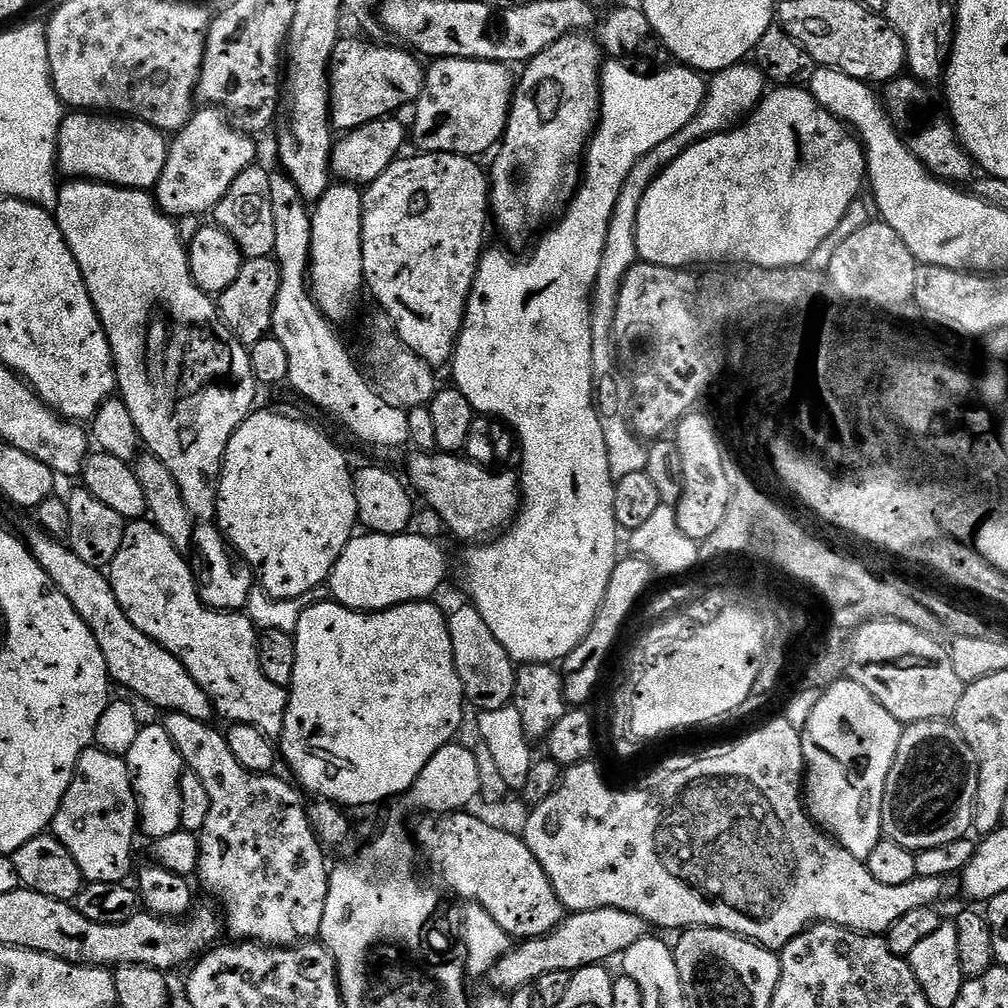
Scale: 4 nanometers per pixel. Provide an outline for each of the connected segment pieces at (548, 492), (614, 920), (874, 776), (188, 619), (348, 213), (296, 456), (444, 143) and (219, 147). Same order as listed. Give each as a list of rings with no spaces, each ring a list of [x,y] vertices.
[[[612,58],[603,65],[600,74],[600,115],[598,117],[598,123],[595,125],[594,131],[586,145],[586,155],[582,160],[582,179],[580,181],[580,187],[576,189],[576,195],[572,197],[572,203],[568,205],[566,214],[561,215],[559,219],[555,221],[543,233],[544,241],[533,250],[532,256],[525,258],[521,264],[515,264],[510,257],[504,252],[491,252],[491,250],[485,251],[480,257],[480,269],[476,271],[476,281],[472,283],[472,293],[468,299],[468,305],[466,306],[466,314],[464,315],[464,325],[460,331],[460,337],[456,343],[456,352],[453,354],[450,361],[450,369],[452,368],[452,380],[451,383],[462,394],[466,394],[466,398],[470,402],[470,406],[477,413],[485,416],[494,416],[504,421],[509,426],[517,426],[521,424],[524,429],[518,432],[518,444],[522,449],[522,465],[524,469],[519,469],[518,479],[520,481],[520,491],[522,493],[522,503],[518,509],[518,515],[514,523],[503,534],[497,535],[495,538],[489,539],[487,542],[477,543],[464,556],[464,580],[468,583],[468,592],[472,595],[470,600],[471,607],[478,610],[478,614],[482,614],[482,618],[486,618],[486,626],[490,626],[490,630],[494,634],[494,638],[498,638],[498,642],[502,642],[502,646],[506,650],[506,654],[510,654],[510,658],[517,665],[521,664],[551,664],[555,665],[557,662],[563,662],[563,660],[575,650],[576,647],[582,642],[582,638],[586,638],[586,634],[590,634],[590,630],[594,626],[594,618],[598,614],[598,610],[602,606],[602,598],[606,594],[606,586],[610,586],[610,578],[614,574],[614,566],[618,559],[618,553],[616,553],[616,535],[618,535],[618,529],[616,526],[616,519],[614,518],[614,490],[616,489],[616,480],[610,474],[610,458],[608,457],[608,451],[606,450],[606,438],[602,434],[602,422],[600,421],[600,413],[598,411],[598,401],[594,395],[594,377],[592,374],[592,287],[596,284],[598,278],[598,266],[602,266],[602,250],[606,246],[606,234],[608,233],[608,223],[610,218],[614,214],[614,206],[618,202],[618,194],[622,190],[622,186],[626,182],[626,178],[630,174],[630,170],[634,170],[634,166],[643,158],[644,155],[649,154],[654,150],[656,146],[661,145],[671,136],[674,136],[677,132],[682,130],[688,122],[702,107],[705,97],[706,80],[701,73],[687,67],[687,66],[675,66],[676,68],[668,68],[665,72],[656,72],[653,76],[639,76],[636,72],[631,72],[627,68],[627,63],[621,62],[619,59]]]
[[[599,908],[565,915],[557,928],[545,936],[521,940],[501,958],[487,975],[491,987],[500,993],[511,994],[519,988],[535,985],[542,974],[554,974],[554,970],[574,973],[579,968],[603,965],[604,960],[623,957],[627,948],[634,946],[643,936],[649,935],[650,925],[638,914],[630,914],[617,908]]]
[[[843,678],[823,690],[821,701],[810,714],[809,721],[800,733],[806,765],[808,814],[821,832],[831,836],[836,843],[850,850],[850,854],[854,854],[854,858],[859,860],[867,861],[870,850],[874,850],[874,846],[878,846],[882,838],[882,798],[890,766],[894,766],[894,758],[898,754],[901,731],[900,721],[895,720],[873,698],[870,690],[862,690],[858,682]]]
[[[147,518],[125,523],[122,547],[118,554],[114,554],[114,562],[107,569],[106,575],[112,582],[118,606],[122,606],[126,618],[130,618],[130,622],[134,622],[142,634],[174,654],[174,658],[186,666],[194,682],[206,690],[217,717],[225,716],[225,721],[254,726],[269,738],[280,737],[288,709],[289,689],[274,686],[274,682],[262,674],[262,666],[258,662],[256,625],[247,614],[217,612],[215,608],[200,601],[200,592],[196,589],[196,573],[193,572],[191,563],[186,559],[185,553],[176,549],[174,542],[170,542],[170,538],[158,530],[156,524]]]
[[[333,183],[322,199],[315,201],[312,213],[312,262],[310,291],[316,305],[333,325],[341,326],[356,312],[360,291],[365,291],[362,266],[362,222],[364,197],[359,187]]]
[[[253,411],[248,419],[238,426],[238,430],[230,438],[224,455],[224,465],[220,467],[220,482],[216,486],[216,518],[215,523],[224,533],[229,544],[244,561],[252,567],[255,579],[259,587],[263,588],[273,600],[298,600],[302,594],[313,592],[321,587],[332,575],[334,566],[346,550],[346,546],[352,541],[358,528],[358,502],[354,498],[354,486],[352,485],[353,469],[348,469],[348,460],[344,452],[323,432],[315,428],[308,420],[299,420],[296,416],[283,416],[280,412]]]
[[[446,58],[432,60],[424,77],[424,89],[414,105],[416,117],[410,120],[410,140],[417,144],[424,154],[449,152],[452,156],[480,158],[483,152],[491,153],[501,143],[504,128],[508,124],[508,111],[512,109],[514,72],[506,64],[489,60],[463,60]]]
[[[215,106],[201,109],[193,111],[188,125],[171,137],[166,166],[162,166],[162,178],[158,178],[154,189],[161,212],[173,218],[211,213],[222,202],[226,190],[234,186],[234,178],[257,163],[256,144],[252,141],[255,139],[251,135],[233,128],[221,109]]]

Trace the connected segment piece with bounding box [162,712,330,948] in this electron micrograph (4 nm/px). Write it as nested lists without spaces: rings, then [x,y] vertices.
[[[177,712],[167,713],[167,715],[163,717],[162,723],[166,734],[170,734],[174,746],[180,752],[180,756],[185,762],[187,771],[198,774],[198,778],[202,778],[202,783],[206,786],[206,791],[210,793],[210,814],[206,818],[206,826],[198,834],[198,839],[200,841],[198,881],[200,880],[201,886],[209,892],[205,893],[218,901],[219,907],[222,909],[222,924],[226,929],[227,935],[229,932],[229,934],[232,935],[229,937],[236,942],[255,942],[258,944],[266,944],[274,948],[290,948],[305,942],[315,941],[320,935],[322,910],[326,910],[330,863],[328,864],[327,858],[324,857],[324,852],[326,852],[325,845],[320,843],[320,839],[317,838],[314,834],[314,830],[310,826],[306,800],[303,800],[305,797],[301,795],[291,783],[288,785],[286,781],[279,780],[276,774],[251,772],[250,770],[246,770],[246,766],[238,766],[238,758],[234,758],[234,754],[230,754],[227,735],[225,735],[221,729],[219,732],[218,729],[211,728],[213,726],[211,723],[203,720],[195,720],[194,718],[186,718],[186,714],[178,714]]]

